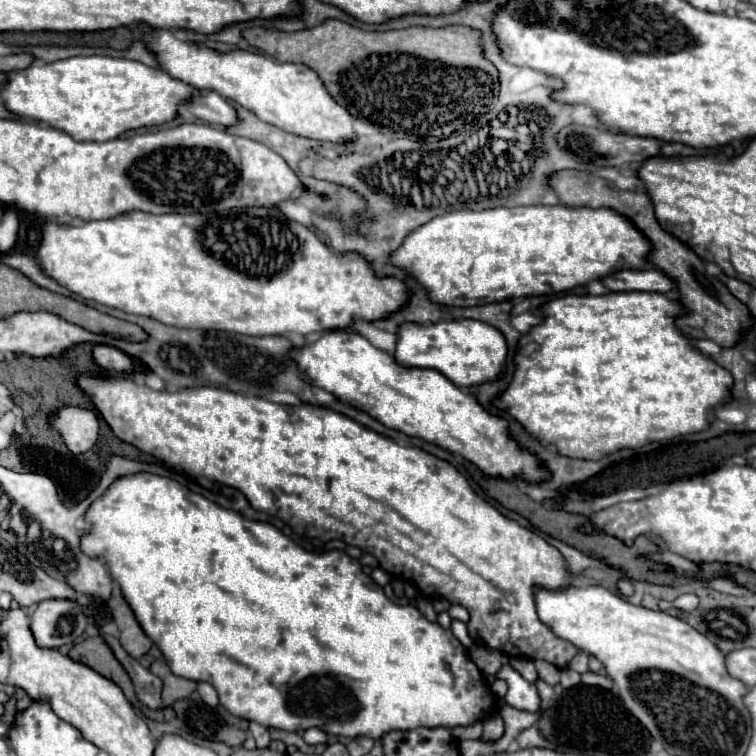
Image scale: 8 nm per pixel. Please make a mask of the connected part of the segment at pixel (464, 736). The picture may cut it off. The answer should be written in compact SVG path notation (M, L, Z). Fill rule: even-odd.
M476 720L476 722L470 724L470 726L456 726L456 728L452 728L452 734L454 734L458 740L478 740L480 734L482 734L482 722Z

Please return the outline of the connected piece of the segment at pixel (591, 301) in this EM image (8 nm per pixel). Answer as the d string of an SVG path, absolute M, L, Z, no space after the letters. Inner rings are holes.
M608 292L600 296L578 296L578 294L565 293L554 297L554 300L544 302L540 310L544 314L544 322L538 326L532 326L526 334L520 336L516 354L514 354L514 376L506 386L506 390L492 400L492 404L496 408L506 410L536 440L556 446L560 456L600 460L600 456L606 456L608 452L616 452L616 448L640 448L650 442L672 440L682 434L700 432L708 428L708 410L714 410L724 400L730 400L730 388L732 388L730 372L718 366L712 358L694 350L688 338L676 330L672 320L672 316L680 312L680 308L676 308L676 300L670 300L666 296L656 296L652 292Z

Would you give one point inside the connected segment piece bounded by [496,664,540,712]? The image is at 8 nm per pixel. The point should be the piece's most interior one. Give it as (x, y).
(522, 695)

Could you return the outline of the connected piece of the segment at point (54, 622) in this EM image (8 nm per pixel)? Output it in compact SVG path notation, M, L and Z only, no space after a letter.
M44 600L30 618L30 630L40 648L72 644L84 634L86 626L86 606L72 600Z

